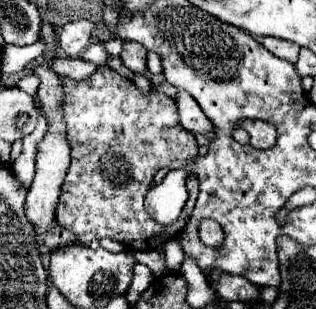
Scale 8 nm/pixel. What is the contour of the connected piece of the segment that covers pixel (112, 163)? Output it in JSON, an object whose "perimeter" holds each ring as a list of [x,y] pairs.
{"perimeter":[[[99,67],[95,75],[91,75],[91,79],[85,79],[83,83],[75,83],[73,79],[61,77],[61,87],[65,93],[61,103],[61,115],[67,127],[67,141],[71,145],[71,165],[65,175],[59,203],[55,207],[57,225],[73,231],[81,245],[89,245],[93,239],[109,237],[113,241],[123,243],[131,251],[159,249],[163,243],[179,235],[179,231],[189,221],[189,215],[197,201],[197,199],[187,199],[185,209],[181,213],[183,217],[179,217],[169,227],[161,227],[143,211],[145,193],[149,191],[153,175],[159,171],[159,167],[165,167],[165,165],[177,167],[177,165],[183,165],[187,157],[193,157],[193,159],[197,157],[195,137],[183,131],[177,119],[175,101],[157,91],[151,91],[147,95],[141,93],[133,81],[121,77],[117,71],[109,67]]]}

